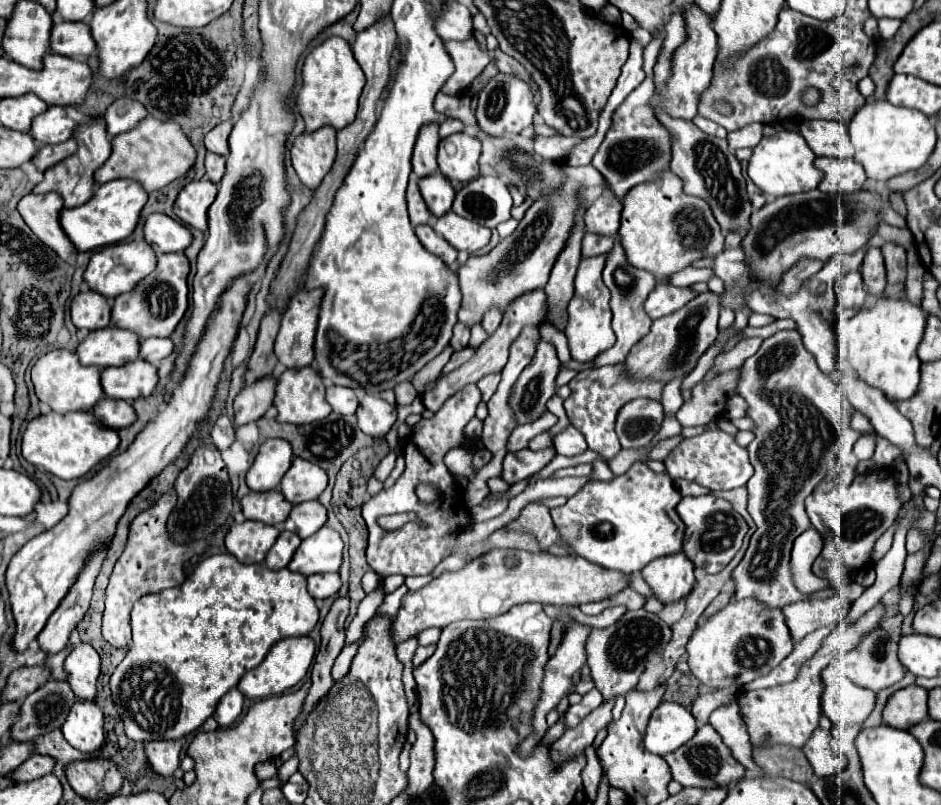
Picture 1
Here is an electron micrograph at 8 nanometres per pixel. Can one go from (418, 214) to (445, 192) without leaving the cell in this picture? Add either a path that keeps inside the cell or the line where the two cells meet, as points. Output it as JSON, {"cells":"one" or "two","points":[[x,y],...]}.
{"cells":"two","points":[[420,178],[420,181],[418,182],[419,191],[421,192],[421,197],[423,197],[424,202],[427,204],[427,209],[431,212],[433,221]]}

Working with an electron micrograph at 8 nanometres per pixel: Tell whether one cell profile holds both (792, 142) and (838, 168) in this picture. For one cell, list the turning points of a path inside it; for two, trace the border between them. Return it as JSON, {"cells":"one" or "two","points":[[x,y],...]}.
{"cells":"two","points":[[817,157],[815,159],[814,164],[819,169],[821,169],[821,171],[824,171],[823,180],[821,181],[821,183],[819,183],[818,188]]}

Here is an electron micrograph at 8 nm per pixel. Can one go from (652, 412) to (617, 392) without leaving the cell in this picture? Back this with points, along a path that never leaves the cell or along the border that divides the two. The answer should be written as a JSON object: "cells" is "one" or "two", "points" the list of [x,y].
{"cells":"two","points":[[622,448],[614,430],[619,411],[627,403],[633,401],[633,399],[649,398],[654,399],[656,402],[662,402]]}

